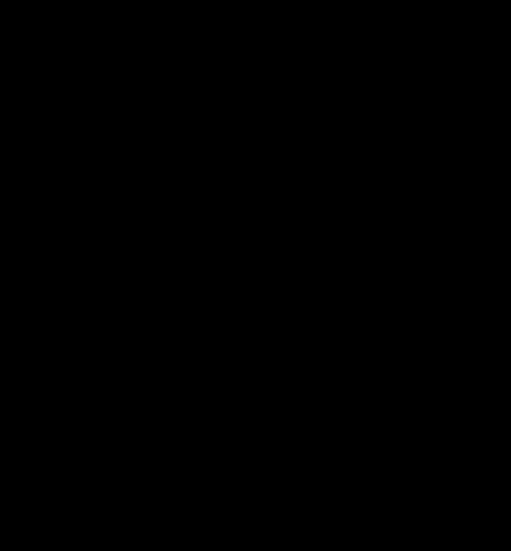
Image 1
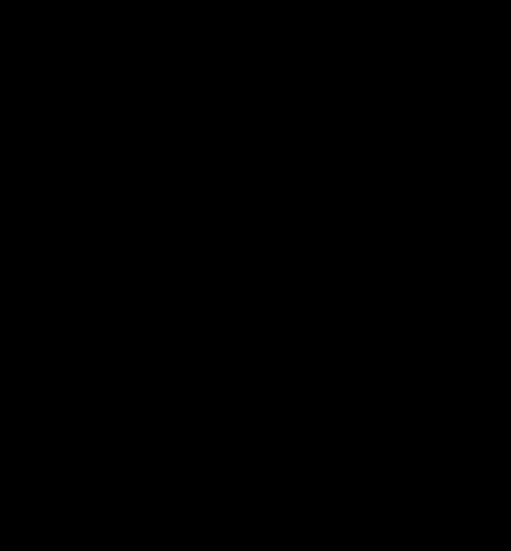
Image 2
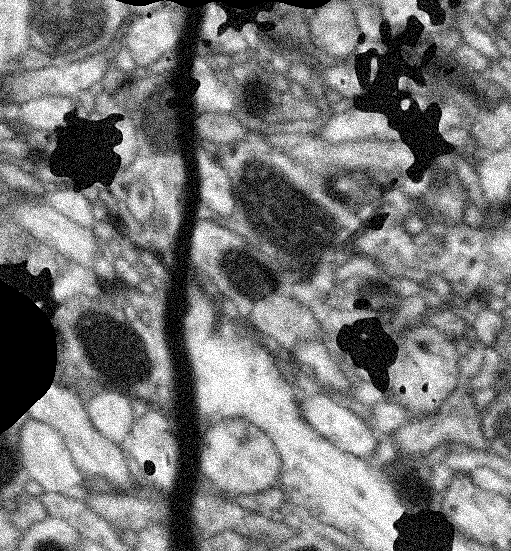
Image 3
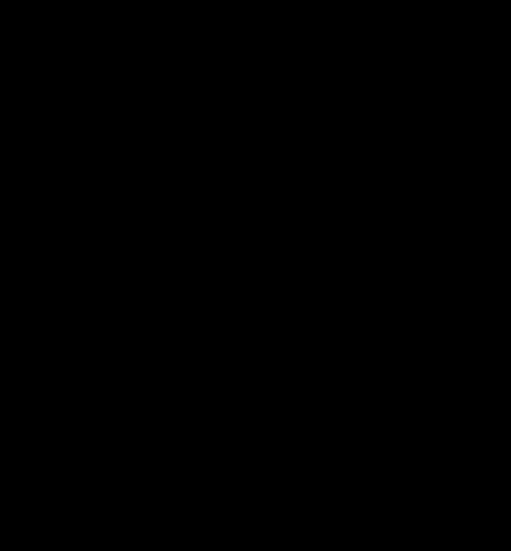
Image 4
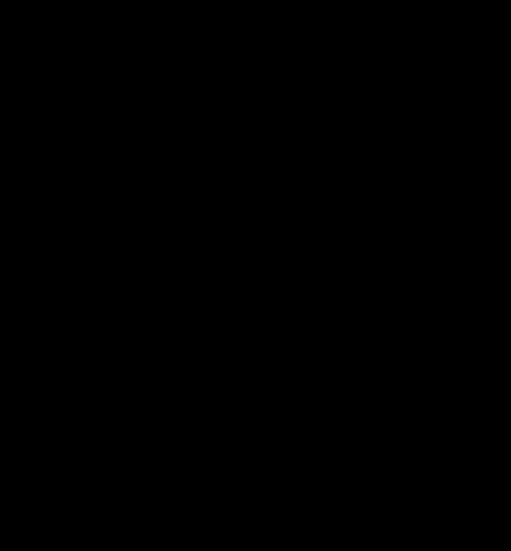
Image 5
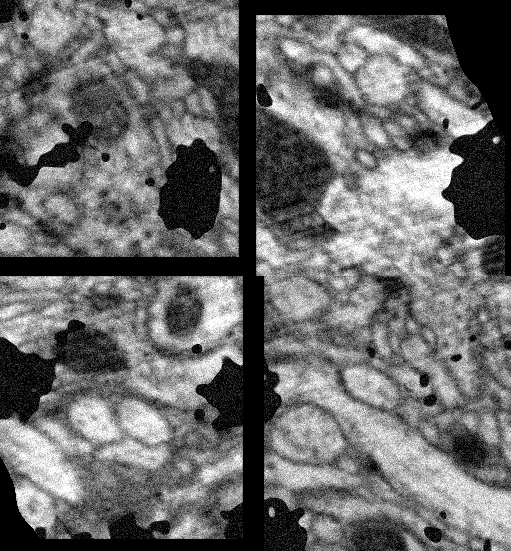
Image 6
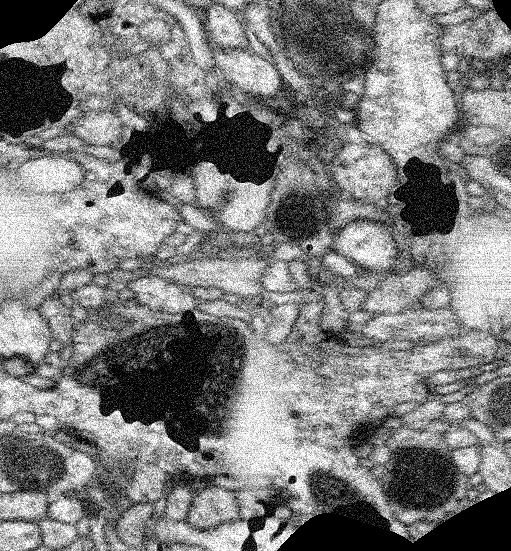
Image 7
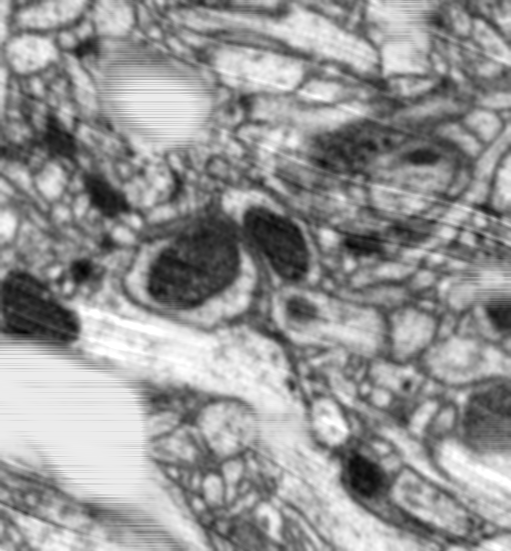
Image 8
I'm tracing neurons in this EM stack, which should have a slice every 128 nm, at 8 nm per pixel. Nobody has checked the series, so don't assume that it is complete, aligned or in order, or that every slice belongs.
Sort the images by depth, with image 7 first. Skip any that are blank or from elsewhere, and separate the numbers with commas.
7, 6, 3, 8

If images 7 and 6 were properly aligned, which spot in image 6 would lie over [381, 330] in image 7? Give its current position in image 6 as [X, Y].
[413, 340]

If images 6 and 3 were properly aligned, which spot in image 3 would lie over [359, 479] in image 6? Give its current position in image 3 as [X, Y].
[293, 508]

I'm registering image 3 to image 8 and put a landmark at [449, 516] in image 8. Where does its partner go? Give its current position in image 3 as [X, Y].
[508, 518]

